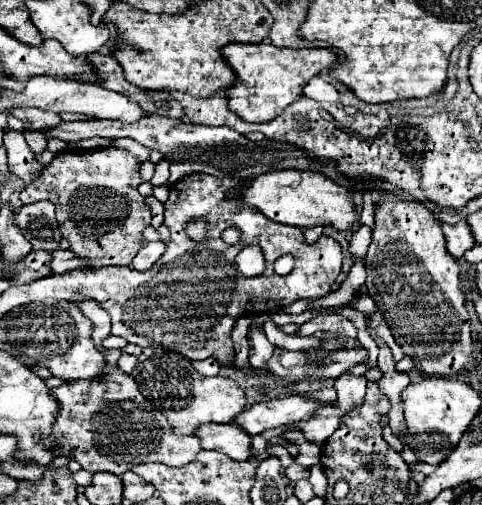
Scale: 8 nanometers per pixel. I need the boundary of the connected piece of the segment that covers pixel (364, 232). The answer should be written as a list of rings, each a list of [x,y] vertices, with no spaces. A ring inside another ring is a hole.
[[[360,226],[352,240],[350,240],[350,254],[352,254],[352,262],[356,260],[364,260],[366,258],[366,250],[370,246],[370,238],[372,238],[372,228],[368,226]]]

